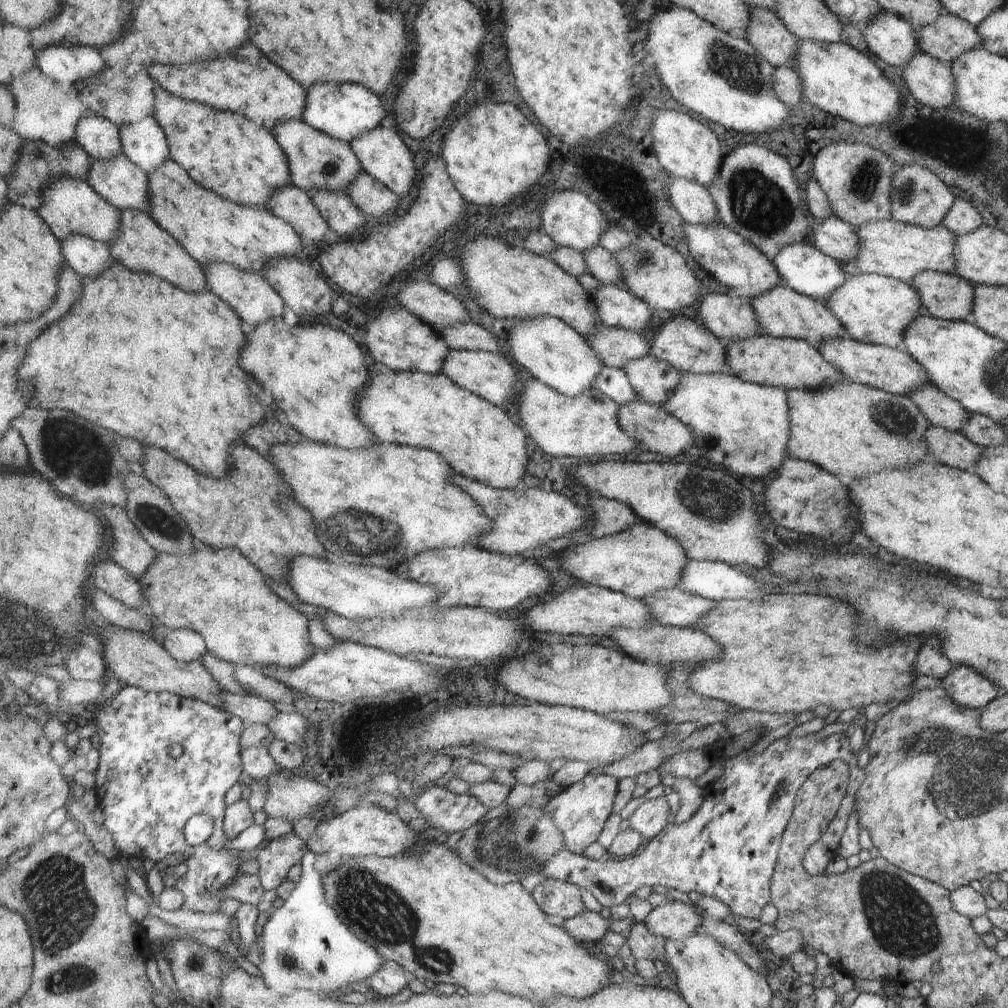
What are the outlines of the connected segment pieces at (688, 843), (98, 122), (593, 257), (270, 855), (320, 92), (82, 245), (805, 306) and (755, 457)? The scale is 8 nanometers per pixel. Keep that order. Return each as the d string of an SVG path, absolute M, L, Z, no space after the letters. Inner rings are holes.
M807 734L802 738L789 738L785 736L773 740L761 752L742 751L735 758L728 760L727 770L712 784L703 789L701 804L697 814L691 816L683 824L669 824L648 846L637 856L627 859L611 860L607 857L599 860L589 860L587 856L574 854L564 848L555 854L552 859L542 864L539 871L546 879L560 879L574 883L577 887L590 891L602 907L613 908L623 904L631 894L648 886L655 888L669 887L681 890L683 893L696 892L704 896L715 898L729 908L732 916L741 916L747 920L759 918L759 912L765 904L770 904L769 886L779 850L781 836L787 828L791 818L793 800L801 784L805 782L819 766L835 760L841 760L848 770L847 789L845 797L841 800L840 808L829 822L827 829L805 850L801 859L801 868L811 876L824 875L829 861L838 856L837 847L846 826L846 820L854 804L854 794L864 778L864 770L857 767L856 756L849 752L848 738L845 734L831 734L823 740L817 740L815 734Z
M89 110L87 116L83 116L77 124L76 143L80 145L93 159L113 160L115 156L123 154L123 144L121 144L120 128L105 118L96 116Z
M595 246L591 250L584 252L587 272L602 283L603 285L623 284L621 278L621 265L613 258L612 252Z
M292 832L273 839L266 848L257 852L258 878L264 891L277 891L287 881L291 868L301 864L308 850L307 842Z
M321 82L321 84L313 84L313 88L306 92L307 106L305 106L302 121L347 144L351 144L361 134L391 122L392 115L389 109L383 106L381 98L361 84L351 84L351 82L323 84Z
M73 234L62 241L64 260L85 280L105 276L105 270L118 263L107 244L83 234Z
M782 283L772 286L768 291L754 296L749 301L759 330L772 337L804 340L815 348L819 341L825 339L852 338L839 324L839 321L825 308L823 302L795 292Z
M681 373L679 384L663 406L675 418L679 418L693 430L693 446L687 452L701 457L711 464L723 466L733 476L773 480L781 462L787 457L785 444L789 440L789 418L786 396L780 387L772 387L742 381L740 377L727 373Z

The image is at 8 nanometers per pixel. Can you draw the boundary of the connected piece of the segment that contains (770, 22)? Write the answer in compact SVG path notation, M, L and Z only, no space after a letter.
M748 7L745 40L773 67L788 66L793 70L790 58L797 38L780 23L771 9Z

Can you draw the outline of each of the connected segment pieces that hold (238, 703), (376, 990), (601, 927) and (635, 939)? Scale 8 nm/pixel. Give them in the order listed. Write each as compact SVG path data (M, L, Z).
M225 689L220 694L220 698L222 699L220 708L235 714L245 724L267 725L268 720L279 712L271 702L252 694L235 695Z
M386 960L385 966L377 974L373 974L373 977L365 980L365 984L369 986L370 994L389 998L408 988L408 980L408 974L399 964Z
M585 910L583 914L566 920L564 928L575 940L591 946L605 937L609 931L609 922L611 919L605 918L600 913Z
M635 921L631 925L628 937L628 944L632 952L632 956L636 960L663 960L665 956L665 939L655 938L649 930L647 924L643 921Z

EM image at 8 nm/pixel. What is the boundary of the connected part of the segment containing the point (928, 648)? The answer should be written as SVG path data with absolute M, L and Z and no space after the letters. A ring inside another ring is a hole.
M937 636L923 638L919 646L919 654L915 654L915 660L911 664L911 674L928 676L941 680L945 674L949 674L956 664L951 664L941 652L939 652L939 640Z

